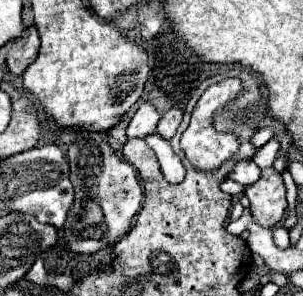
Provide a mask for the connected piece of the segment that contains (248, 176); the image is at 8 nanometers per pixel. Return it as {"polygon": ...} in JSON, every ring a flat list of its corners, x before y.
{"polygon":[[243,159,243,161,235,163,235,167,228,177,237,183,241,183,243,187,247,187,247,185,255,183,259,179,259,175,261,175,261,169,251,159]]}

